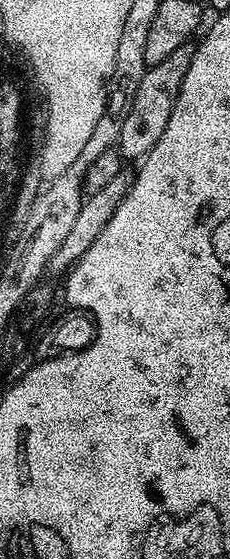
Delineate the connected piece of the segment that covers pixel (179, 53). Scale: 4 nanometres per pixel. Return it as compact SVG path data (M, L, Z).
M188 45L169 53L165 61L147 68L145 77L141 77L141 86L137 89L137 97L133 97L133 109L129 109L129 117L125 117L125 126L121 128L121 137L117 150L124 160L142 161L157 147L161 133L167 131L169 117L175 114L175 102L181 97L181 83L191 74L191 58L196 48Z

